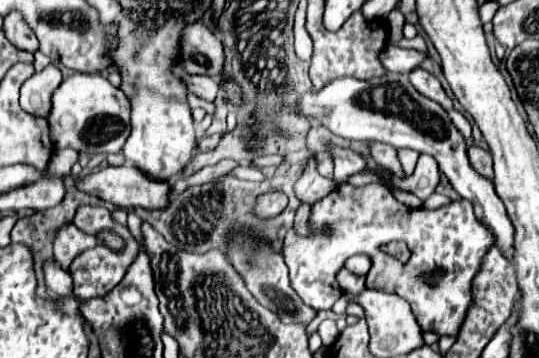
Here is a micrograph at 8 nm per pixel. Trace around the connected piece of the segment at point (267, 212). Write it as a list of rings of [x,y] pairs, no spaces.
[[[282,192],[262,194],[256,202],[256,214],[260,218],[272,218],[272,216],[278,216],[286,208],[286,204],[288,204],[288,198]]]

